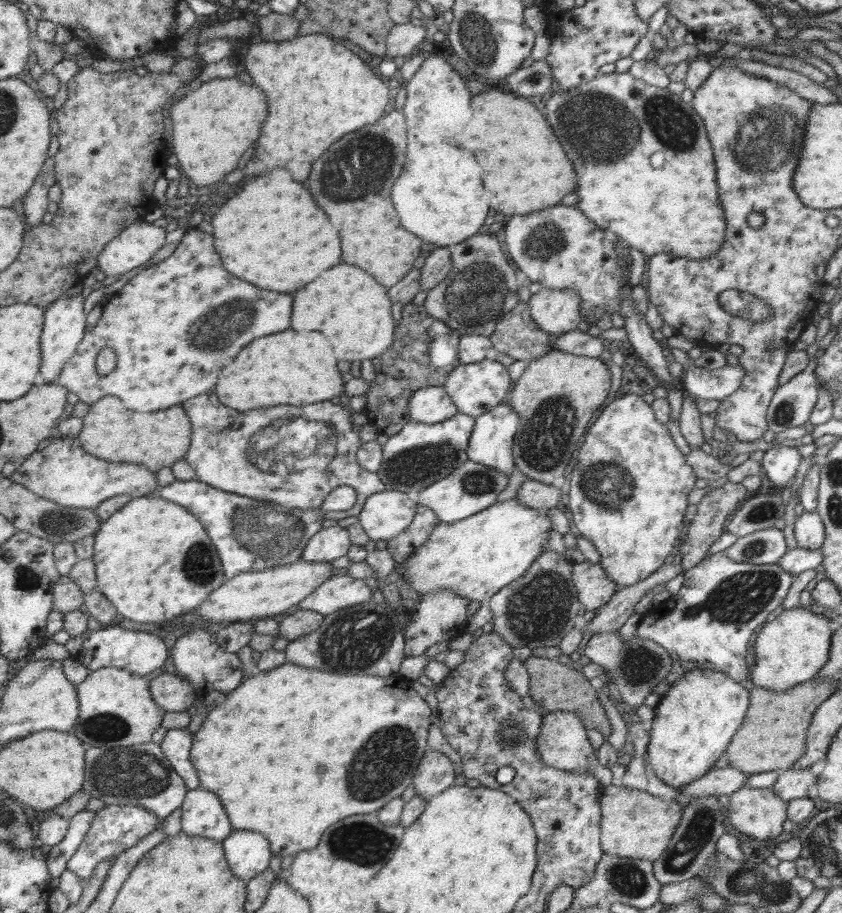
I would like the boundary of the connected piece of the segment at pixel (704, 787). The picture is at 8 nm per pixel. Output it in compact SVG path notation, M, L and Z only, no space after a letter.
M712 768L708 774L704 774L702 778L694 780L694 782L678 788L678 792L682 792L688 796L696 795L698 797L706 795L722 795L730 797L736 790L744 787L746 778L750 774L736 770L734 768L722 768L721 770Z

